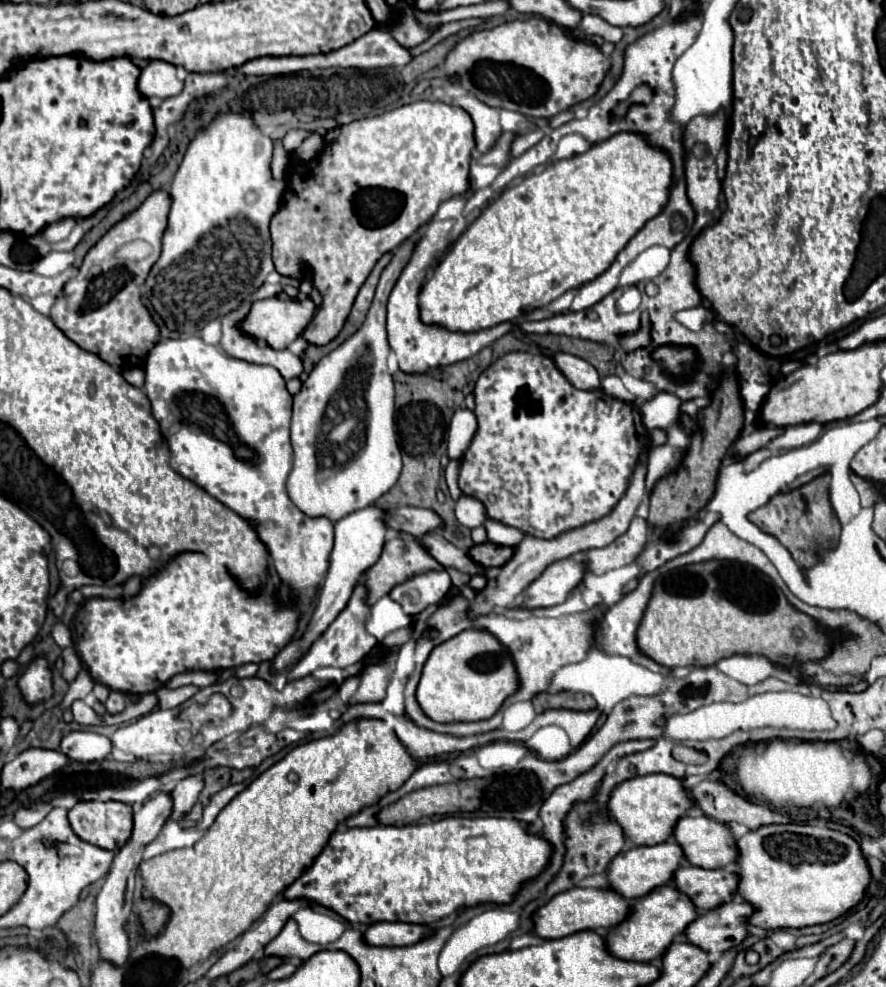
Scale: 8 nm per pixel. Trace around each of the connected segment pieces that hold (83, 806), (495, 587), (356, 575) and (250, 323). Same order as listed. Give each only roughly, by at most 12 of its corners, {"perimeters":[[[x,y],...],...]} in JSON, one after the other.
{"perimeters":[[[78,801],[74,833],[102,849],[120,849],[132,831],[132,807]],[[648,451],[620,503],[556,539],[526,535],[470,615],[510,605],[544,569],[620,537],[644,497]],[[376,505],[334,525],[318,607],[302,639],[272,661],[282,671],[338,617],[386,541]],[[262,299],[246,329],[286,349],[312,321],[316,303]]]}

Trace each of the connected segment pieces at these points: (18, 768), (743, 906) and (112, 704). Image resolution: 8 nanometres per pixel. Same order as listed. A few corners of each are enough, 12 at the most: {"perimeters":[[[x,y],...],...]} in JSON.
{"perimeters":[[[26,749],[2,769],[22,791],[68,765],[54,749]],[[730,901],[700,915],[686,937],[726,953],[748,937],[754,907]],[[110,691],[106,711],[110,715],[120,713],[126,707],[126,695]]]}

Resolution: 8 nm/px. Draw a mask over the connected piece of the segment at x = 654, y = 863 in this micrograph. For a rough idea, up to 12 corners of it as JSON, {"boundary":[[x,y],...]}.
{"boundary":[[674,839],[624,851],[610,887],[624,899],[672,881],[684,861]]}

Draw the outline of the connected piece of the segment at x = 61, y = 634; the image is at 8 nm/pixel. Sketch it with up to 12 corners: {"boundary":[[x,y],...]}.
{"boundary":[[62,622],[51,635],[61,648],[74,647],[72,633]]}

